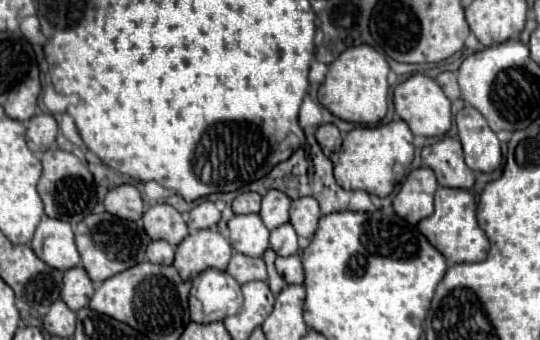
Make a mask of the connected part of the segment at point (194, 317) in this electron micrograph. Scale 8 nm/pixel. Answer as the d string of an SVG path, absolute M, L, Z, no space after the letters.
M206 269L193 282L198 284L192 286L189 296L191 321L212 323L238 313L242 291L226 271Z

